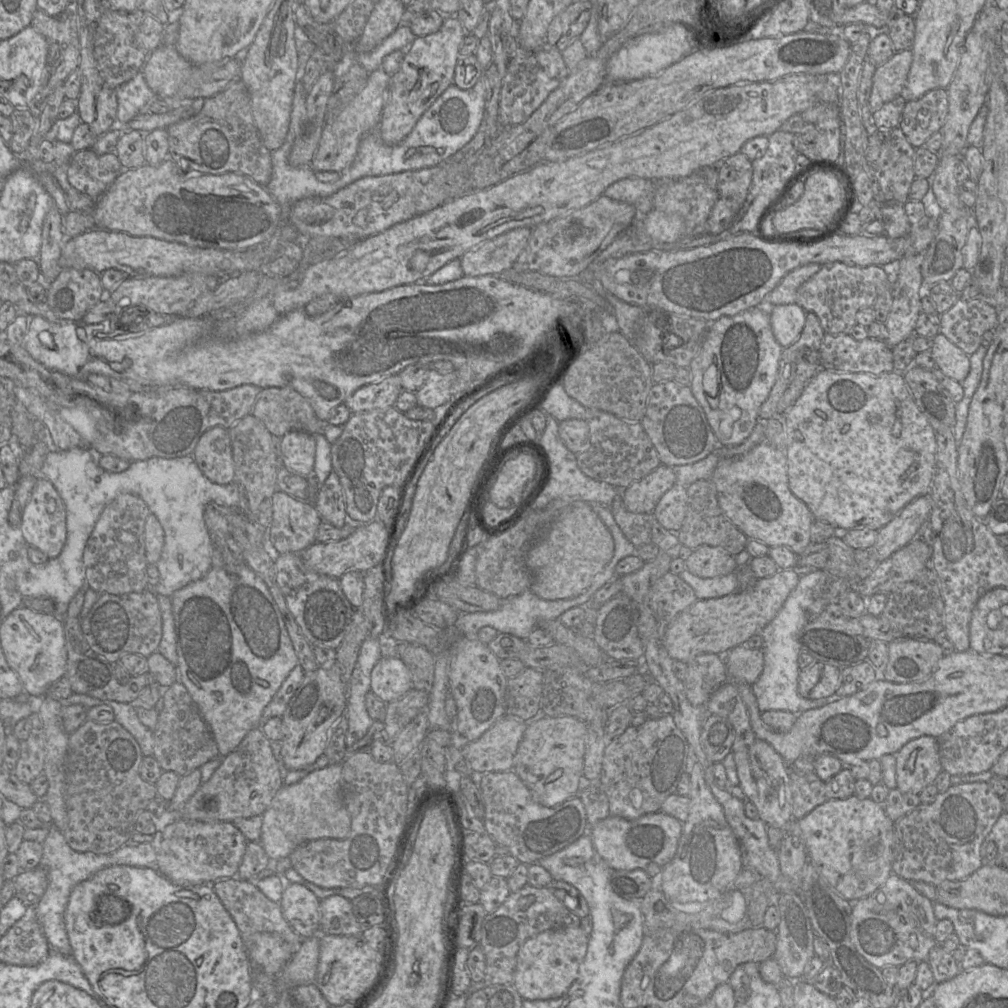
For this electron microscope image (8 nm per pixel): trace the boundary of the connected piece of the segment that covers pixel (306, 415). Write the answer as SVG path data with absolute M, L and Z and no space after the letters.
M291 386L262 389L251 415L262 421L272 436L279 437L290 431L319 434L327 423L318 419L309 401Z

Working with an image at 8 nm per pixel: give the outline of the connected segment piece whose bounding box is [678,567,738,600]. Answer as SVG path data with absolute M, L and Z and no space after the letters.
M685 567L678 576L691 586L698 600L721 598L738 590L735 572L714 578L700 578L690 573Z

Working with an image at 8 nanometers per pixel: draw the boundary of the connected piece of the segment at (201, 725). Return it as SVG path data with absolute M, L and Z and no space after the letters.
M175 682L166 689L164 705L159 712L153 736L153 757L158 761L162 771L173 771L181 777L220 756L209 726L189 692L180 682Z

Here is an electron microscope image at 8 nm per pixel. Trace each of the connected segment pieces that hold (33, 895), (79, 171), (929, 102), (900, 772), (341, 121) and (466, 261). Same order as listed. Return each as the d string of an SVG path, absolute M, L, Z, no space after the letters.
M42 866L20 872L12 880L15 896L27 907L35 907L48 887L48 873Z
M92 149L76 152L67 164L69 183L92 199L98 199L122 171L115 153L98 155Z
M944 88L928 91L917 100L907 101L899 128L914 148L923 146L935 132L941 130L948 115L948 93Z
M921 736L906 743L896 754L897 789L905 793L919 795L930 784L934 784L937 776L943 770L938 741L933 736Z
M382 68L368 73L364 87L337 113L330 115L324 125L316 153L310 163L314 171L341 173L355 159L361 139L378 128L391 76Z
M528 227L516 228L468 250L460 257L463 275L499 275L512 268L531 232Z

